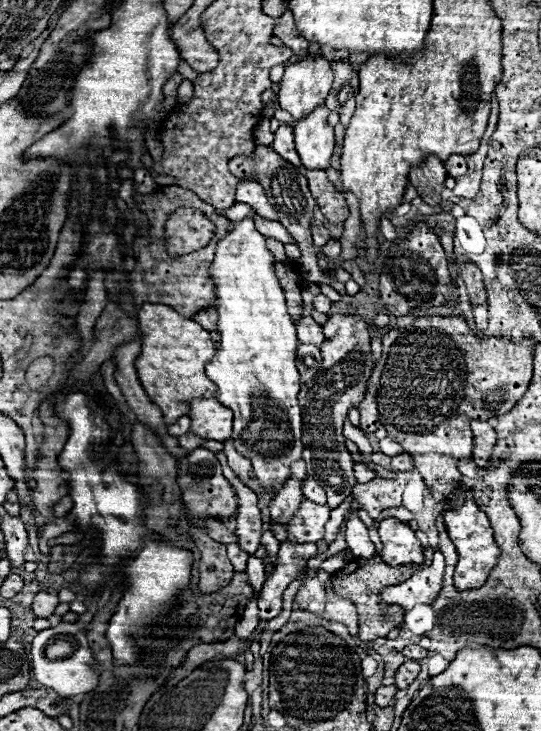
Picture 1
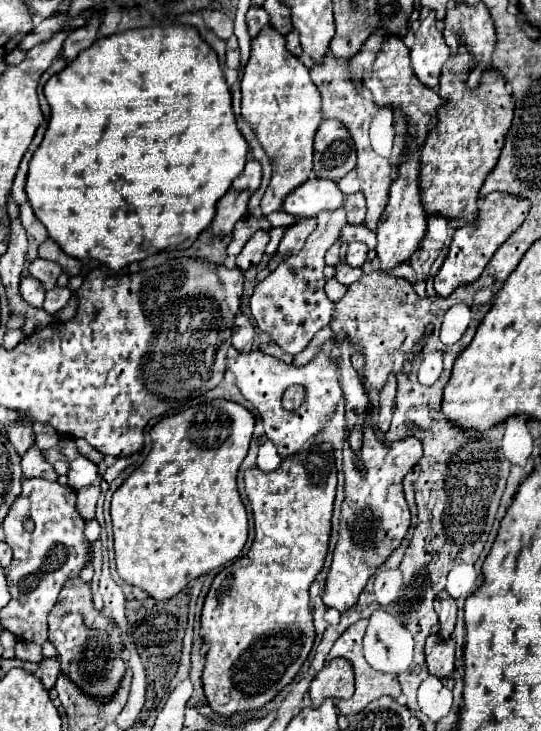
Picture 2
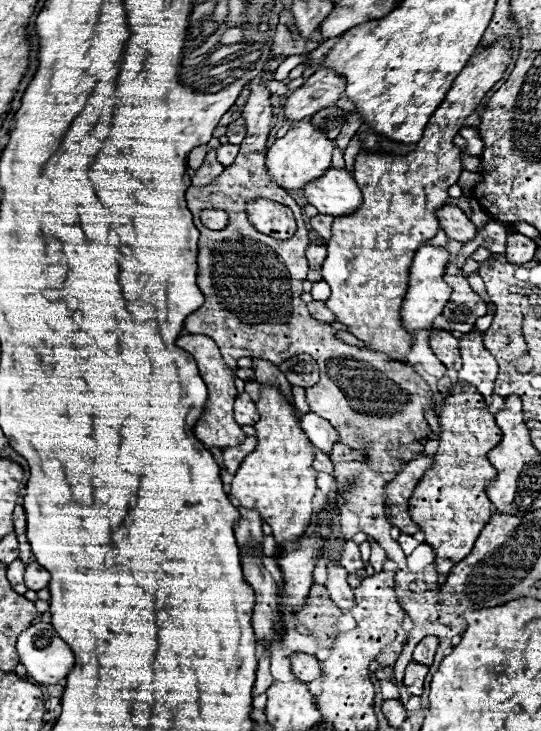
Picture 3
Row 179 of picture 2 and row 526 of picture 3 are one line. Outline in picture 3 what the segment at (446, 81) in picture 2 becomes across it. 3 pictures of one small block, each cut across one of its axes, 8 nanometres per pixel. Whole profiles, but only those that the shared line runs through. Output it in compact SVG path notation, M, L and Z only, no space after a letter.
M457 383L448 392L450 396L438 414L442 432L434 464L414 488L408 508L412 520L426 534L424 542L436 554L436 568L454 568L454 564L464 560L490 522L494 510L486 494L486 484L496 478L496 468L488 462L486 454L500 442L500 428L494 422L494 414L488 412L484 398L474 386Z

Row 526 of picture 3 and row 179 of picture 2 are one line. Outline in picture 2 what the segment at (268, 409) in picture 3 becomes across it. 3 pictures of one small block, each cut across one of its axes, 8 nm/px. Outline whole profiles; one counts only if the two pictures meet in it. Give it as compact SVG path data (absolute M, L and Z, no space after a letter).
M264 28L252 38L250 62L242 78L242 116L252 124L262 148L272 162L272 180L262 196L262 214L282 208L282 200L312 172L312 142L322 122L320 92L308 76L308 68L286 50L286 38L274 28Z

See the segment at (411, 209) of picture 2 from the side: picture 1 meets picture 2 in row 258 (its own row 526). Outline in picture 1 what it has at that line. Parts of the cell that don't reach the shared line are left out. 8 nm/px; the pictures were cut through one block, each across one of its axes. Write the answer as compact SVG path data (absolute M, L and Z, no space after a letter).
M386 518L378 524L378 534L382 540L380 558L386 564L422 564L424 548L416 540L414 530L394 518Z

